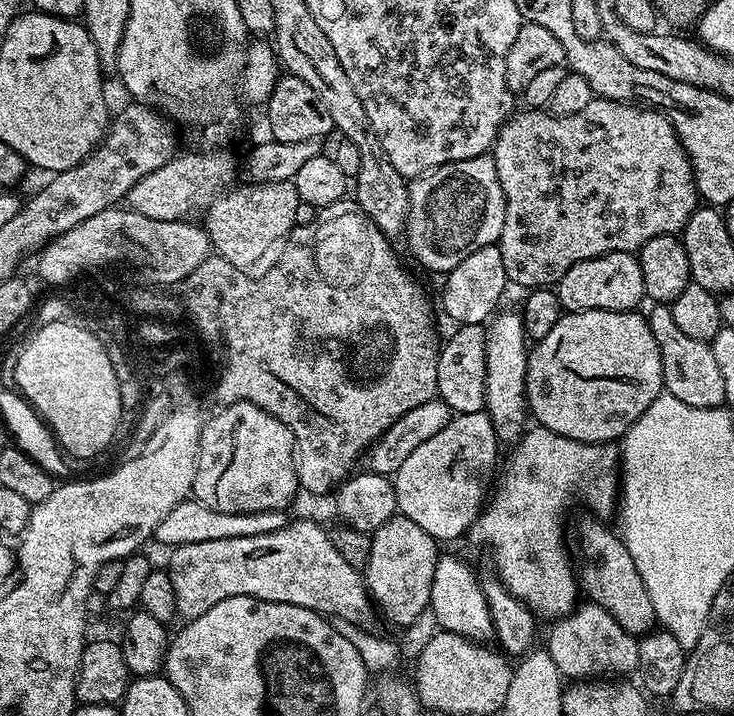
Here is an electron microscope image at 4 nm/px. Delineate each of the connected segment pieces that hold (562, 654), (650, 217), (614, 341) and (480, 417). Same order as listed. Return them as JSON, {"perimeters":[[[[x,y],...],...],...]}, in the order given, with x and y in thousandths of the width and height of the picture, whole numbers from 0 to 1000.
{"perimeters":[[[[796,841],[772,860],[756,867],[744,904],[755,930],[768,947],[823,947],[830,941],[868,937],[872,925],[872,901],[868,890],[858,887],[820,846]]],[[[808,137],[804,148],[798,148],[798,154],[787,154],[787,159],[775,162],[755,162],[745,154],[713,155],[704,155],[684,175],[668,214],[678,237],[684,271],[689,277],[689,310],[684,316],[678,345],[684,355],[684,372],[689,372],[689,383],[699,398],[710,397],[714,405],[756,399],[766,388],[766,383],[771,383],[771,377],[777,377],[777,372],[787,366],[824,358],[832,352],[866,355],[871,353],[872,345],[886,338],[886,332],[931,325],[940,299],[946,299],[951,289],[948,250],[943,242],[943,229],[937,225],[937,216],[918,182],[916,169],[903,155],[887,148],[872,149],[861,142],[816,137]]],[[[798,433],[764,440],[755,461],[749,461],[744,472],[729,476],[719,493],[714,546],[719,554],[719,574],[734,596],[755,601],[755,606],[766,606],[766,612],[800,620],[843,616],[903,546],[899,485],[891,478],[891,466],[886,466],[881,440],[866,433]]],[[[663,574],[617,580],[612,591],[569,623],[538,661],[544,719],[569,729],[595,757],[631,750],[654,719],[666,691],[678,654],[676,624],[678,616]]]]}

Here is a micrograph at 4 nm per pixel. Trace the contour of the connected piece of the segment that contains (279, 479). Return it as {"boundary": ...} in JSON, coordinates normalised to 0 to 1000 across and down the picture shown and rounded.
{"boundary":[[[341,561],[313,564],[298,574],[290,587],[278,589],[262,693],[302,718],[391,711],[406,689],[401,606],[379,584]]]}

